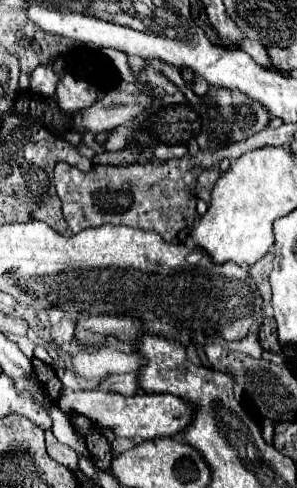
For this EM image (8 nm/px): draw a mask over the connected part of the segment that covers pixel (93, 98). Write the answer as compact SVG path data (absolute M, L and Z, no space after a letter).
M65 74L59 80L59 88L55 92L57 104L63 112L75 112L89 108L97 102L97 90L87 80L77 78L73 74Z

